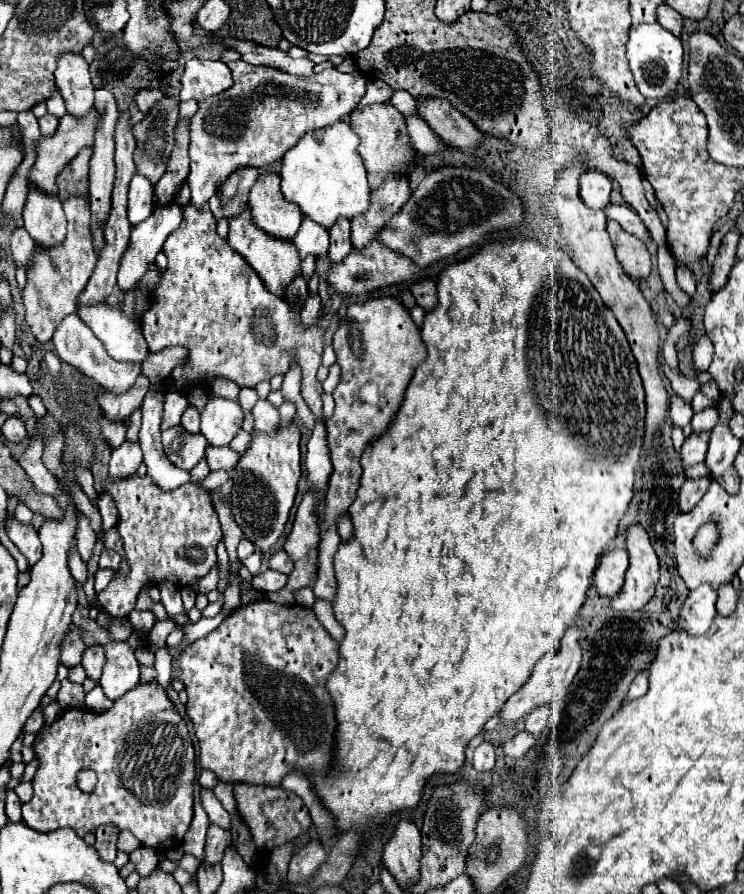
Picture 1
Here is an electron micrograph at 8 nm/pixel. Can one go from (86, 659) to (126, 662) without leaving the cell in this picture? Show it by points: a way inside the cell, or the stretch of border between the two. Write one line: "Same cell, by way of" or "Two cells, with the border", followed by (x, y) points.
Two cells, with the border (88, 647), (100, 646), (102, 647), (105, 653), (106, 660), (102, 667), (101, 678), (98, 679), (98, 682)

